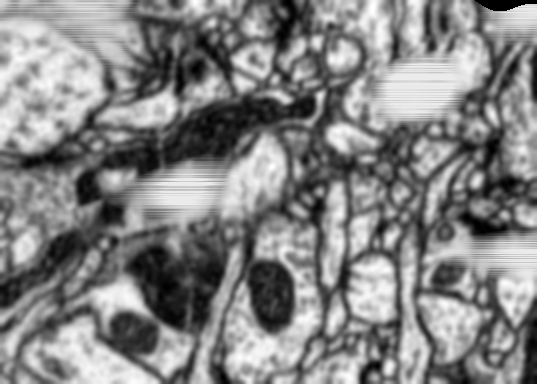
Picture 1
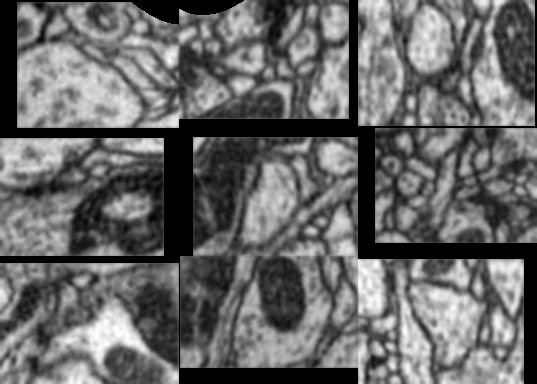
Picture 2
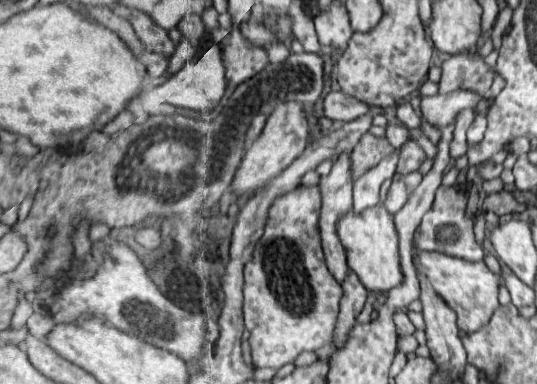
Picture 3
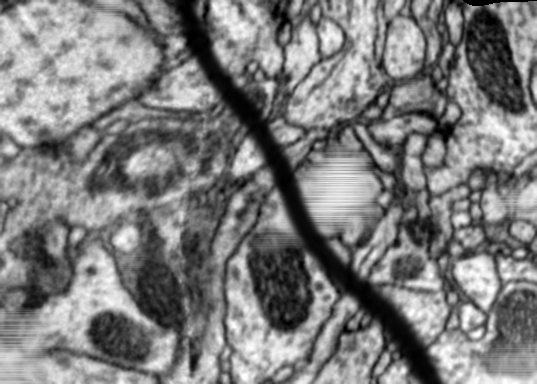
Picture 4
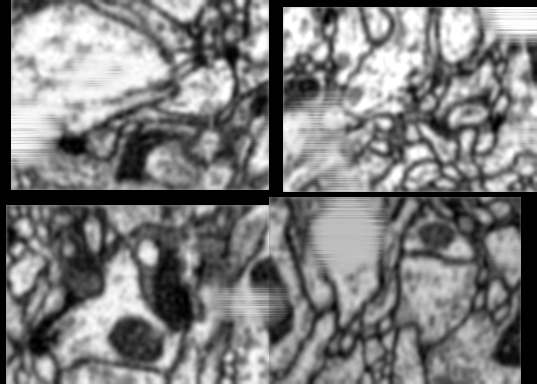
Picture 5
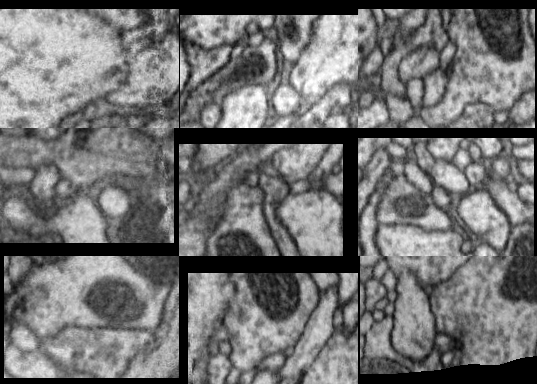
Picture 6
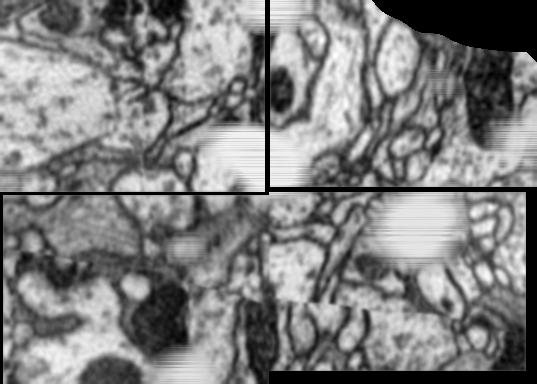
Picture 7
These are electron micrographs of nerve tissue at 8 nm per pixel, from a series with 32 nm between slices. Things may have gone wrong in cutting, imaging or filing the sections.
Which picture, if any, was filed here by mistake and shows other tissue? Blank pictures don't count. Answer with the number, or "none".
none

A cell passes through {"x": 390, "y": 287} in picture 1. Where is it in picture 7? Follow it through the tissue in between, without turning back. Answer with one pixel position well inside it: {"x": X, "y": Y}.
{"x": 296, "y": 268}

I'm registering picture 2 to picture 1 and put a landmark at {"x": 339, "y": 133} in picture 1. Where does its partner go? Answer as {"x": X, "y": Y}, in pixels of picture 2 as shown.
{"x": 338, "y": 155}

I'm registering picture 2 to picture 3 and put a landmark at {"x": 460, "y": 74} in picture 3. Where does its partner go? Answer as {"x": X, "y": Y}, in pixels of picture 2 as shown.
{"x": 435, "y": 103}

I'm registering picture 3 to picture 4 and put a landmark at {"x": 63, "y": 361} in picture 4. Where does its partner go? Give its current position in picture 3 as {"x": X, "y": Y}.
{"x": 95, "y": 335}

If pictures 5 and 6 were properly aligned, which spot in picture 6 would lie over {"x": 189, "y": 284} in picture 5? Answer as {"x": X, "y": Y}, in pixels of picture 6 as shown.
{"x": 166, "y": 231}

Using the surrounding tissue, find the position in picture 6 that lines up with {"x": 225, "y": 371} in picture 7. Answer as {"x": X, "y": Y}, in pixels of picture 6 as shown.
{"x": 227, "y": 306}

